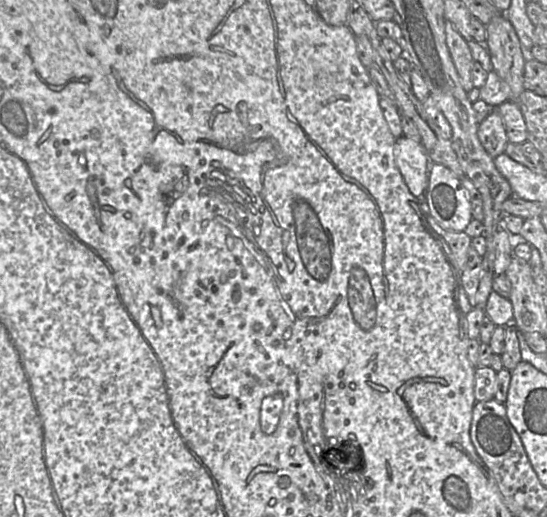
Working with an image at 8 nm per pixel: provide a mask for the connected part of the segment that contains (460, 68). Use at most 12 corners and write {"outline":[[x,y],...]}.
{"outline":[[445,23],[446,44],[466,91],[474,87],[468,42]]}

